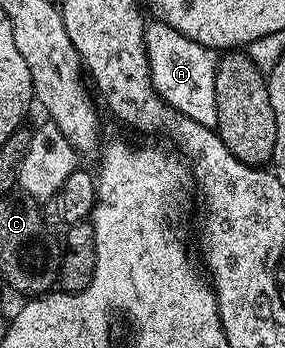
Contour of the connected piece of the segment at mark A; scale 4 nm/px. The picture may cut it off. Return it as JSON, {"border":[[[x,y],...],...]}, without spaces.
{"border":[[[177,36],[174,41],[173,48],[157,48],[149,52],[149,73],[157,95],[187,118],[216,129],[215,74],[218,53],[212,48],[202,48],[186,36]]]}

